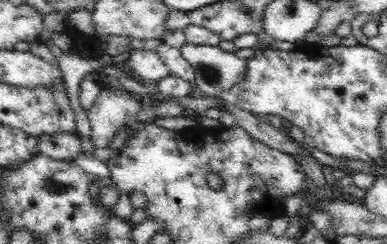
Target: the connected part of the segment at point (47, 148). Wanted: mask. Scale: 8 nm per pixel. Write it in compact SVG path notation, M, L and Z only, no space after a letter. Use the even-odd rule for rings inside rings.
M77 133L43 135L37 140L38 154L47 156L47 159L74 162L82 154Z

